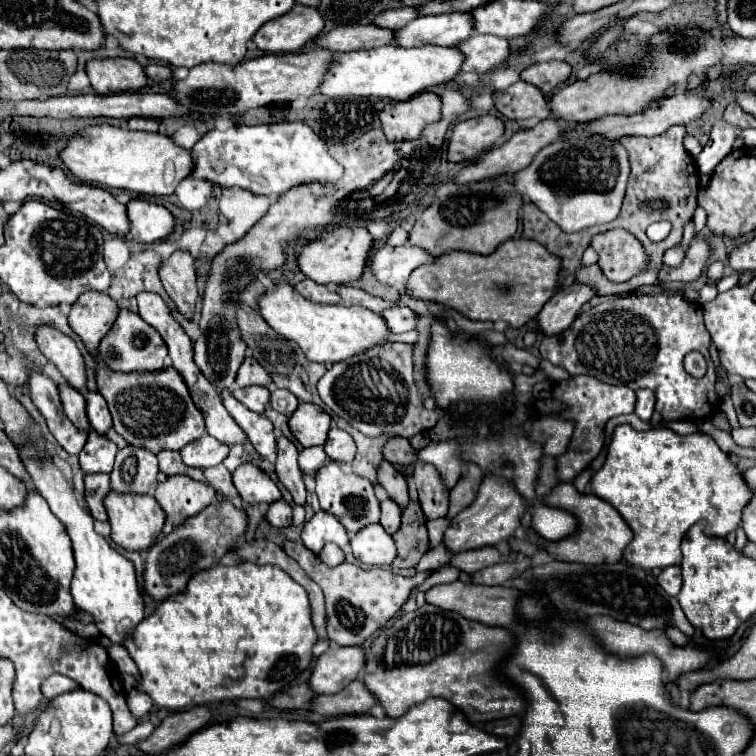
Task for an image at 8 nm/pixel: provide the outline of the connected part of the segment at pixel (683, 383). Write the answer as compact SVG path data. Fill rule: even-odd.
M632 293L628 297L602 301L580 313L568 331L544 337L540 343L540 357L564 367L570 375L592 375L608 385L626 385L634 391L652 389L658 397L656 411L664 421L710 419L720 407L720 399L714 391L716 375L710 359L710 335L704 327L702 307L698 303L686 301L680 293ZM690 351L700 351L708 361L708 371L702 379L694 379L684 371L682 359Z

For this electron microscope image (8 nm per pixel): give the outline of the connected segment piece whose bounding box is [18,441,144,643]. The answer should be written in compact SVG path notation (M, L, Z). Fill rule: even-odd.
M24 443L18 447L20 459L28 471L28 475L34 481L36 491L48 501L52 513L64 523L72 547L74 547L74 557L76 557L76 569L72 577L72 599L78 609L90 613L96 619L96 627L102 635L106 635L110 641L120 643L126 639L126 635L144 619L144 603L142 595L138 591L138 581L136 581L136 571L134 565L120 555L116 549L110 547L110 543L96 533L94 529L94 519L92 515L76 501L74 491L62 471L48 459L46 453L38 451L34 443Z

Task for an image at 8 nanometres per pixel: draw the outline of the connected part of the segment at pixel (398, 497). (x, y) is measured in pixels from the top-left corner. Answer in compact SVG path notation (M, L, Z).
M382 461L378 465L378 485L386 489L388 497L392 501L396 501L400 507L408 505L408 487L406 487L406 479L400 471L394 469L392 463Z

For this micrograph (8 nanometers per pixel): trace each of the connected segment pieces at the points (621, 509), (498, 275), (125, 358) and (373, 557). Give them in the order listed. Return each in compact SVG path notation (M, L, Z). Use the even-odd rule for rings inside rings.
M630 425L616 427L606 461L602 469L596 471L590 485L592 493L616 507L616 511L632 527L634 539L624 549L624 559L644 569L664 569L670 565L680 565L680 541L684 533L696 523L704 523L706 527L702 531L714 537L726 537L730 531L736 531L736 527L740 525L742 509L752 499L752 489L746 485L742 471L732 463L726 453L720 451L710 435L678 435L672 429L636 431Z
M510 239L492 255L474 255L451 251L432 263L420 265L410 275L410 295L422 301L442 303L464 313L468 319L506 321L522 327L532 321L544 303L560 287L560 257L552 255L544 245L528 239Z
M120 311L116 323L112 325L110 333L100 343L100 355L108 369L112 371L160 371L164 369L164 359L168 355L164 341L160 339L160 333L154 327L148 327L144 319L140 319L138 313L132 311Z
M380 523L364 527L350 539L352 555L364 565L390 565L396 557L396 547L392 537L380 527Z

